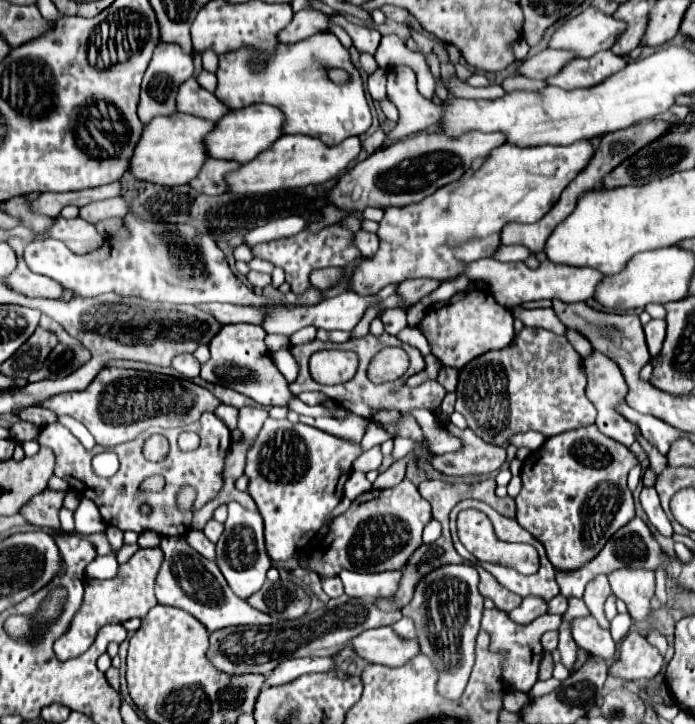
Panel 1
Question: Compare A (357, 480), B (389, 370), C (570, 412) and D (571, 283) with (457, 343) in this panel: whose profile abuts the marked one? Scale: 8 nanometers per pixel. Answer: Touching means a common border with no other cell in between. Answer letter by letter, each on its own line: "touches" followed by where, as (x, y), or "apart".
A: apart
B: apart
C: touches (483, 353)
D: touches (497, 301)

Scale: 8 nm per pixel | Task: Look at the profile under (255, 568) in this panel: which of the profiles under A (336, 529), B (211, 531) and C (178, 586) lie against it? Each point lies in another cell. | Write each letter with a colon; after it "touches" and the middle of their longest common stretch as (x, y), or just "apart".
A: apart
B: touches (221, 534)
C: touches (228, 583)

